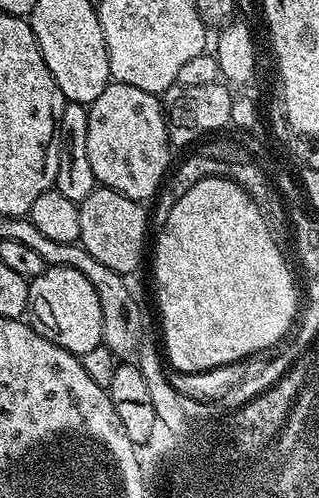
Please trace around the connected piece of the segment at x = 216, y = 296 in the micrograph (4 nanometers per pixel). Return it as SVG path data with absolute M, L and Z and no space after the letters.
M213 175L212 178L205 179L204 181L196 181L196 185L192 185L192 189L188 189L188 193L177 196L173 201L175 203L171 205L170 212L167 213L166 220L162 223L162 232L159 233L158 240L156 240L155 243L153 240L152 243L152 255L154 251L154 287L158 290L158 311L162 314L162 335L166 338L166 351L164 347L164 355L168 360L168 363L171 363L172 366L170 367L173 368L175 372L210 370L213 367L223 366L225 363L232 363L238 360L249 360L251 357L257 356L260 349L266 343L270 344L273 349L277 348L279 346L279 342L276 337L280 333L280 329L282 327L286 327L286 323L288 322L288 313L292 313L293 310L294 293L299 288L299 284L294 281L294 275L290 272L290 267L286 264L286 259L282 256L281 249L278 248L279 240L268 229L268 225L266 224L267 216L264 214L262 208L256 205L254 198L252 198L252 196L250 196L239 183L234 183L232 180L220 175Z

